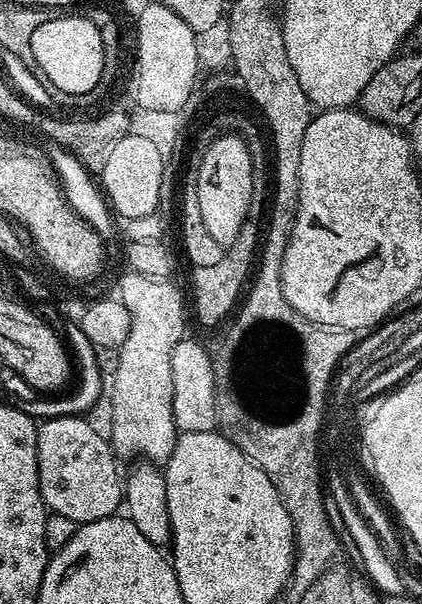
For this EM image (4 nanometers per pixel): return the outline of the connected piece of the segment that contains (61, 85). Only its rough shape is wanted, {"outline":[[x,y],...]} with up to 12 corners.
{"outline":[[87,16],[34,31],[38,65],[56,90],[90,92],[104,45]]}

